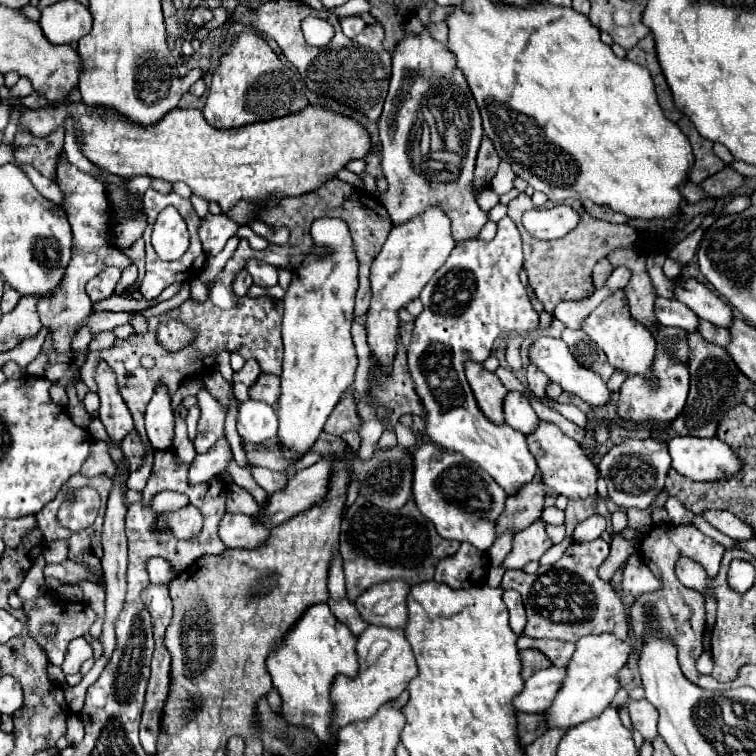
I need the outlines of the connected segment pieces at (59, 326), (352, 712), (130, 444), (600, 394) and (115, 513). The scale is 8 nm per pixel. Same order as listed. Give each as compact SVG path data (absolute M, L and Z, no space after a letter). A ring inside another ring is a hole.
M59 154L56 173L56 183L65 194L63 210L67 212L67 218L73 230L73 256L63 276L63 284L55 288L55 296L47 296L47 300L37 302L37 312L39 312L43 328L51 332L51 344L55 352L67 354L69 358L73 358L71 342L91 314L91 298L85 292L85 284L95 274L99 274L105 266L115 266L123 270L125 266L131 264L131 260L125 254L121 254L121 250L115 248L115 244L111 244L111 224L109 224L111 210L105 196L105 184L101 186L101 182L95 180L91 174L81 172L73 164L67 164L67 160L63 160L63 154Z
M369 626L357 640L357 656L359 656L359 674L353 678L339 674L329 690L333 702L333 718L331 718L333 734L337 734L339 728L355 720L371 718L383 704L397 698L407 688L409 680L417 674L411 644L405 640L403 630L399 628Z
M131 430L123 442L121 442L121 450L125 454L125 458L129 460L129 470L137 470L141 466L141 460L145 456L145 448L141 444L141 438L135 430Z
M541 336L541 338L537 338L537 340L527 348L527 356L529 356L531 364L535 364L541 372L545 372L545 374L549 376L551 382L555 382L555 384L559 384L563 390L567 390L567 392L571 392L571 394L575 394L575 396L579 396L579 398L583 398L583 400L585 400L587 404L591 404L593 408L599 408L599 406L603 406L603 404L609 402L611 392L607 390L605 382L603 382L595 372L591 372L591 370L587 370L587 368L583 368L583 366L577 364L577 360L571 356L571 352L569 352L569 348L567 348L567 344L565 344L563 340L551 338L551 336Z
M117 476L113 478L113 490L109 494L107 502L107 512L105 512L105 524L103 524L103 588L105 588L105 620L103 620L103 630L101 630L101 644L103 644L103 656L111 660L111 652L115 650L115 620L119 618L119 612L123 610L123 600L125 600L125 588L127 588L127 536L125 536L125 514L127 508L121 498L121 488Z

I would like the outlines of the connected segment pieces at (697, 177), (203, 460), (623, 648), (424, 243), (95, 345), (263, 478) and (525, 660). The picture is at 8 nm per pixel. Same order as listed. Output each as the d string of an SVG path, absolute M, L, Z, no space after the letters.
M685 116L679 120L679 128L683 130L683 134L689 138L691 146L693 146L693 154L695 154L695 166L689 172L689 180L691 182L703 182L705 178L713 176L715 172L719 172L725 164L715 156L713 152L713 142L699 136L699 132L695 130L695 126L691 124L691 120L687 120Z
M221 438L207 454L197 454L189 466L189 484L209 482L215 474L223 472L231 458L231 448L225 438Z
M599 634L599 636L583 636L575 644L575 652L565 666L567 676L547 712L543 714L543 726L547 730L553 728L573 728L585 720L591 720L599 716L613 700L617 688L621 686L617 682L617 672L625 666L629 658L629 644L623 640L617 640L613 634Z
M427 208L407 224L393 226L383 250L377 254L371 266L371 306L367 310L367 342L371 346L371 356L383 364L387 370L395 356L395 336L399 330L399 308L409 300L417 298L421 288L431 280L431 276L445 264L447 256L455 248L451 238L451 220L443 208Z
M101 332L91 340L89 350L107 350L107 348L111 348L111 344L115 344L115 334L113 332Z
M251 466L251 476L255 478L255 482L269 494L275 492L279 488L283 488L287 484L287 474L285 472L273 472L269 468L259 468L259 466Z
M523 650L521 652L521 676L523 676L523 680L527 680L537 670L547 668L547 666L551 666L551 662L541 652L537 652L537 650Z

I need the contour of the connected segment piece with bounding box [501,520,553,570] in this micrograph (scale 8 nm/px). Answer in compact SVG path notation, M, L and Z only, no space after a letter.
M535 520L535 524L527 526L525 530L517 532L513 536L513 548L505 556L501 566L505 570L523 570L525 564L539 560L551 546L553 544L545 534L543 520Z

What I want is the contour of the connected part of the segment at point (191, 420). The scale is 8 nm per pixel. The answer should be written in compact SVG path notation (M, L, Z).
M193 406L187 412L187 430L190 439L194 439L197 435L197 420L199 420L199 408Z

